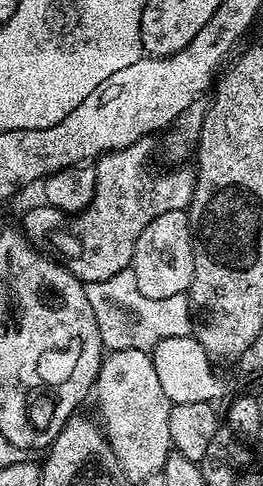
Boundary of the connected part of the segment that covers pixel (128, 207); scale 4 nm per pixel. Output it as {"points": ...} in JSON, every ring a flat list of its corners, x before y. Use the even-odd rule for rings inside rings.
{"points":[[146,138,139,142,135,142,131,146,127,146,126,148,115,148,112,152,106,152,105,155,97,157,95,161,95,167,97,169,97,173,95,174,95,190,93,191,93,197,88,206,86,206,81,212,70,214,63,210,59,210,58,208,53,208,47,203,38,202,34,208,27,209,25,217,19,221,19,227,21,231,24,232,25,237,29,239,30,242,39,249,39,251,52,256,55,260,58,260,68,272,75,274,75,278,79,278,81,283,84,285,103,282,107,278,112,278,115,274,119,274,120,271,128,269,133,263,135,242,139,242,139,234,143,234,143,230,147,230,149,223,151,223,159,214,167,214,167,210,179,210,180,212,186,211,191,202,191,198,195,194,195,186,197,185,197,174,192,167,183,168,187,166,169,166,173,168,167,169,166,172,160,172,160,170,153,165,153,142,152,139]]}

